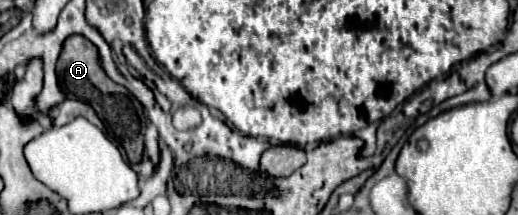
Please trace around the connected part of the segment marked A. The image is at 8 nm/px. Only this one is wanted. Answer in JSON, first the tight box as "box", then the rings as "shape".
{"box":[56,35,146,163],"shape":[[[72,35],[64,41],[60,59],[56,63],[58,83],[68,99],[78,99],[88,105],[92,105],[98,111],[98,117],[104,121],[108,137],[118,145],[124,147],[130,163],[140,163],[144,153],[144,127],[146,117],[142,115],[142,105],[136,101],[136,97],[122,85],[114,83],[104,69],[100,67],[98,49],[82,35]]]}

